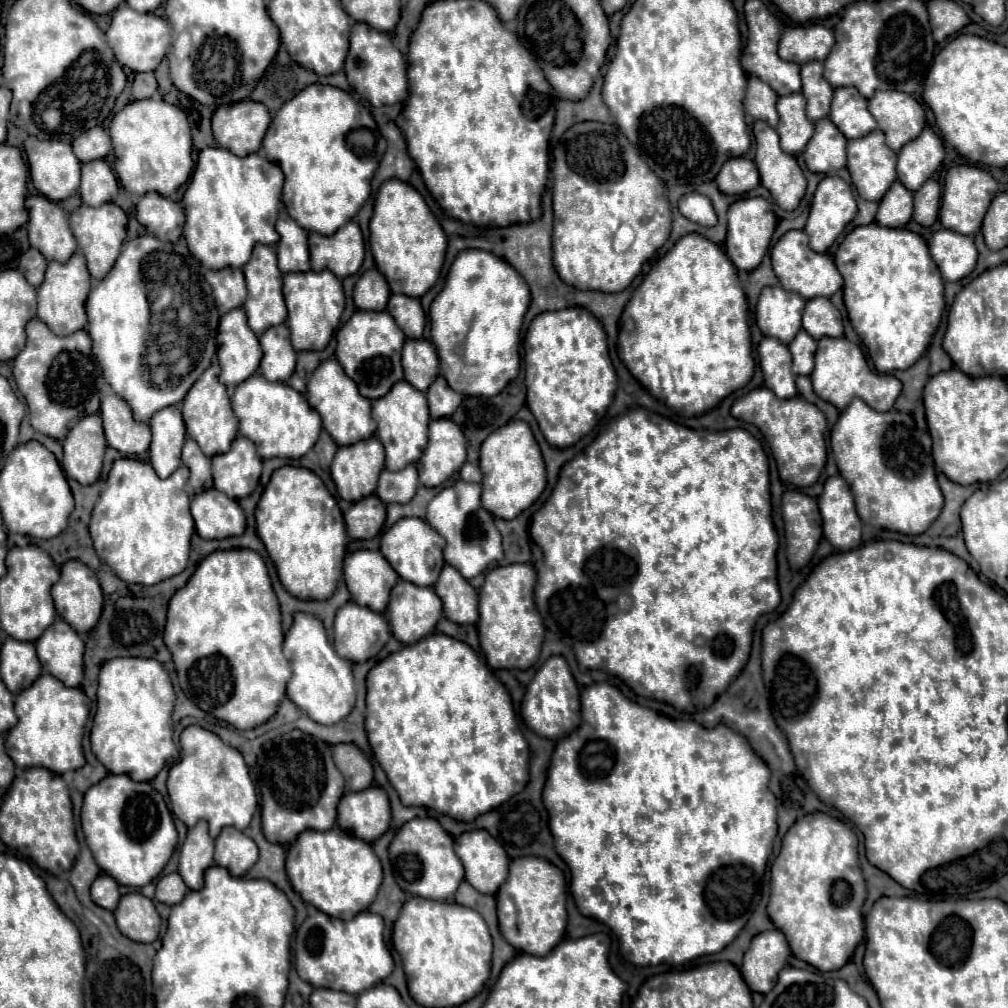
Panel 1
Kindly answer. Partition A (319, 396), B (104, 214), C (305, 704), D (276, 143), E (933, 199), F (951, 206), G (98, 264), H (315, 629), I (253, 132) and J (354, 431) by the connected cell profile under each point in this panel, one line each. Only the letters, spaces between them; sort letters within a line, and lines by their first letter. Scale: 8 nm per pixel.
A J
B G
C H
D
E
F
I

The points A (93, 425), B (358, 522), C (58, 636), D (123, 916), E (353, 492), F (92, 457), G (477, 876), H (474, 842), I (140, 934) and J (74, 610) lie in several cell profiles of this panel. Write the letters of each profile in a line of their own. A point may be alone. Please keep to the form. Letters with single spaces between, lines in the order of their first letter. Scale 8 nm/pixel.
A F
B
C
D I
E
G H
J

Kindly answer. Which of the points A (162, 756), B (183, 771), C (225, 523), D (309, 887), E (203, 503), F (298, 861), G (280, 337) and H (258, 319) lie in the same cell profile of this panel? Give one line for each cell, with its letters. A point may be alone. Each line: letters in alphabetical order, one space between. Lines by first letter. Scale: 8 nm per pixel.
A
B
C E
D F
G
H

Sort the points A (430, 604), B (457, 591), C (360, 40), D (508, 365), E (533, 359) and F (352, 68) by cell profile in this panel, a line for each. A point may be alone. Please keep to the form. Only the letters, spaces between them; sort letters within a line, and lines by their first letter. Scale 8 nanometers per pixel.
A
B
C F
D
E

